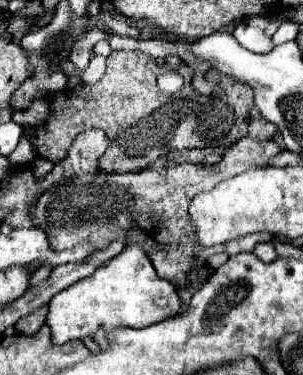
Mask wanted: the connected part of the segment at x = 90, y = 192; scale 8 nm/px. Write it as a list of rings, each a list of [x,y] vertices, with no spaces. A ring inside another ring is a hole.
[[[241,138],[231,146],[219,164],[203,168],[199,164],[179,164],[171,168],[147,168],[135,174],[83,174],[61,178],[55,182],[37,204],[31,208],[33,226],[47,232],[53,250],[67,250],[85,238],[95,240],[97,246],[107,246],[117,238],[125,242],[141,242],[147,250],[159,278],[185,280],[189,270],[205,264],[205,248],[199,246],[195,226],[189,218],[189,202],[195,194],[211,190],[219,180],[245,172],[253,166],[265,166],[269,158],[279,154],[281,148],[273,142],[259,142]],[[121,216],[121,223],[119,223]]]

